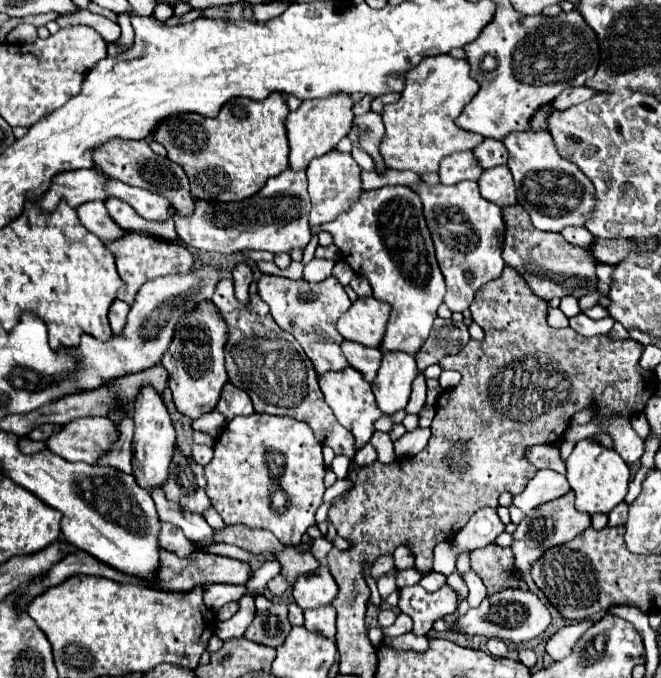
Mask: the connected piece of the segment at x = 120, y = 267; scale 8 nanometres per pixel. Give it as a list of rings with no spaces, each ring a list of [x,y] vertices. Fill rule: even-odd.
[[[125,232],[123,238],[115,238],[115,242],[103,242],[103,246],[109,246],[109,250],[115,256],[117,272],[121,280],[125,282],[123,288],[119,288],[117,298],[133,304],[137,290],[151,278],[167,276],[167,274],[189,274],[195,270],[195,258],[183,244],[173,244],[167,240],[159,240],[155,236],[143,236],[139,232]]]

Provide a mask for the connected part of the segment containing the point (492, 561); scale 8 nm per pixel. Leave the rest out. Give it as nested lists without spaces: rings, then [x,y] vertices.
[[[485,546],[483,550],[473,550],[471,568],[479,574],[487,586],[487,594],[495,594],[503,588],[519,588],[523,578],[515,574],[515,560],[511,548]]]

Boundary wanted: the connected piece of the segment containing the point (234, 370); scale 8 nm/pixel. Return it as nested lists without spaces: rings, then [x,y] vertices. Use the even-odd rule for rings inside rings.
[[[225,278],[217,284],[213,302],[231,326],[227,350],[235,356],[225,358],[229,382],[233,382],[251,396],[255,412],[293,416],[297,420],[303,420],[311,426],[315,438],[321,444],[331,446],[337,456],[343,454],[347,458],[355,458],[355,438],[351,438],[351,432],[347,428],[335,422],[335,416],[323,400],[321,388],[317,384],[313,362],[307,358],[305,350],[301,350],[295,338],[275,324],[269,314],[269,306],[265,306],[259,296],[253,296],[249,306],[239,304],[233,294],[231,278]]]

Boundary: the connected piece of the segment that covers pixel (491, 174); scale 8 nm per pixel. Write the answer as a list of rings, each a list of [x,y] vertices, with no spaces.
[[[495,166],[485,170],[479,178],[479,188],[483,198],[501,208],[517,204],[517,190],[507,166]]]

